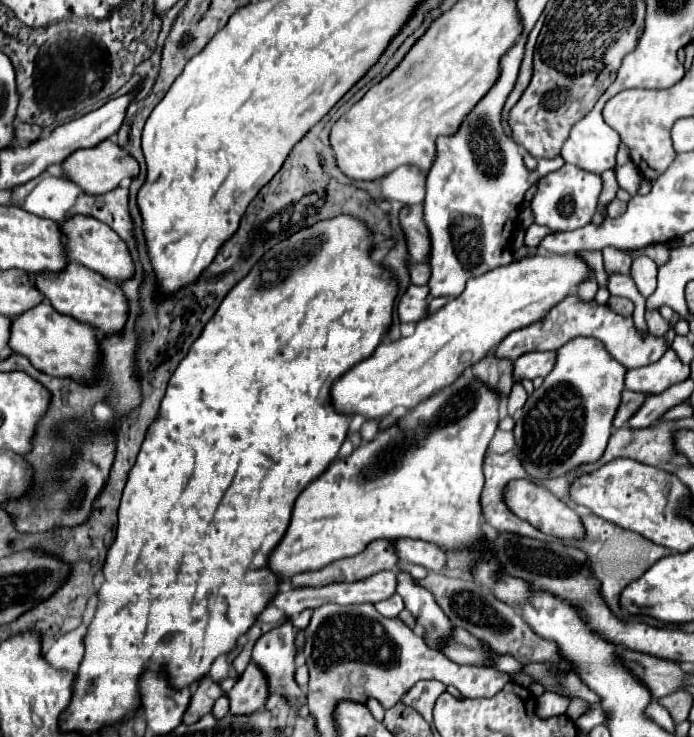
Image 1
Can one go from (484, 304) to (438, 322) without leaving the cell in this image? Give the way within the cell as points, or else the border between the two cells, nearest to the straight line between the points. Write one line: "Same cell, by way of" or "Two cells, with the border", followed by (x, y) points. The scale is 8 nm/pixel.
Same cell, by way of (464, 323)

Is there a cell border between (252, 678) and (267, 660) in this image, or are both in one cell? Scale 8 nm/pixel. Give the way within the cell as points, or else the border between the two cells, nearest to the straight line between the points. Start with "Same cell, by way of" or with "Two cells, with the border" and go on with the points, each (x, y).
Two cells, with the border (251, 661), (255, 662), (256, 666), (259, 666), (260, 670), (264, 671), (265, 677), (268, 678), (268, 690), (272, 693), (272, 697)

